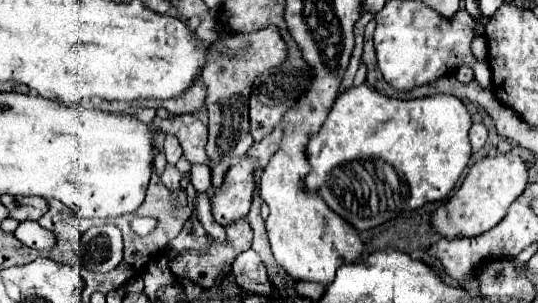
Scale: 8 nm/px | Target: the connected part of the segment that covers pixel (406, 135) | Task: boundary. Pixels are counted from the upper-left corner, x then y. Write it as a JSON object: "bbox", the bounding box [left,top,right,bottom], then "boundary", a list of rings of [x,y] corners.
{"bbox":[306,85,472,231],"boundary":[[[368,85],[350,87],[336,97],[320,133],[316,133],[306,147],[306,157],[312,165],[306,187],[312,191],[316,189],[330,209],[350,221],[358,231],[372,229],[390,221],[400,211],[418,209],[424,203],[448,197],[470,159],[470,125],[472,119],[466,105],[452,95],[400,101],[390,99]]]}

